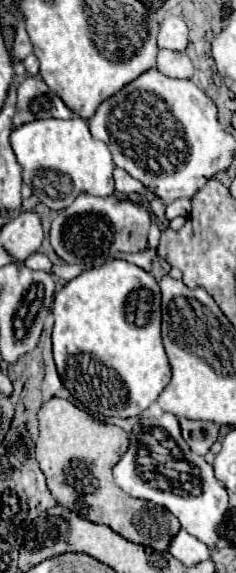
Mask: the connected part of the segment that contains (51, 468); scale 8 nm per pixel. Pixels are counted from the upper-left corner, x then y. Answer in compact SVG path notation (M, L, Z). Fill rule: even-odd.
M66 399L46 401L38 413L38 421L40 437L36 441L36 459L58 505L68 507L82 519L108 525L132 543L146 545L156 551L166 551L170 547L170 541L180 531L178 519L166 509L152 511L148 501L126 495L112 481L112 467L128 449L128 435L120 427L94 419Z

